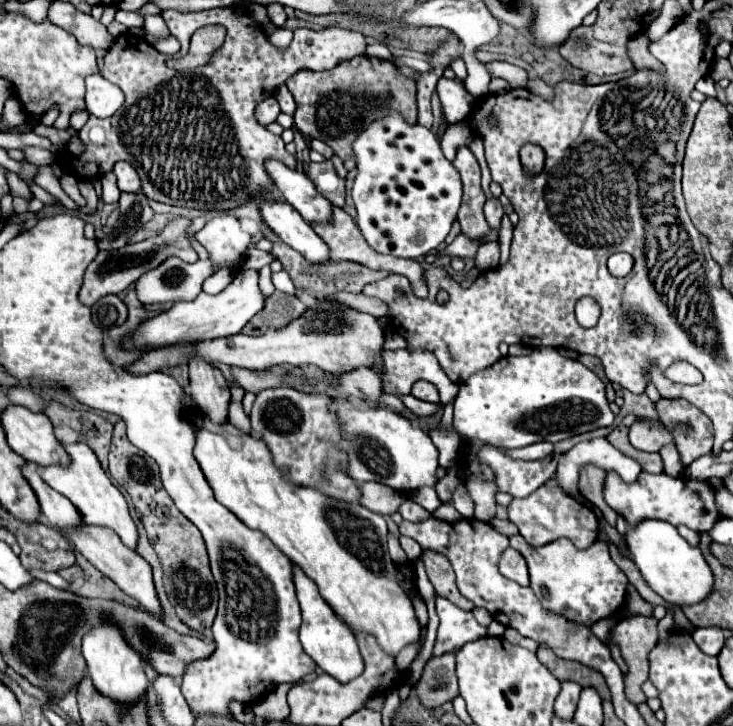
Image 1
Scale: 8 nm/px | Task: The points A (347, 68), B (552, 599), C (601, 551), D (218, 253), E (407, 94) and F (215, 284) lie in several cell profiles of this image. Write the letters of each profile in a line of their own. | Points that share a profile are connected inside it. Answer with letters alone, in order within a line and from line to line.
A E
B C
D
F

